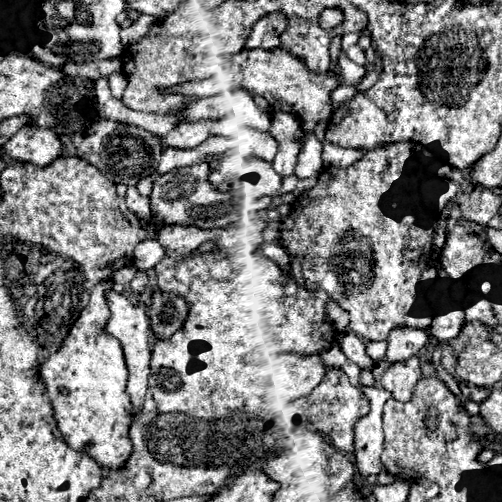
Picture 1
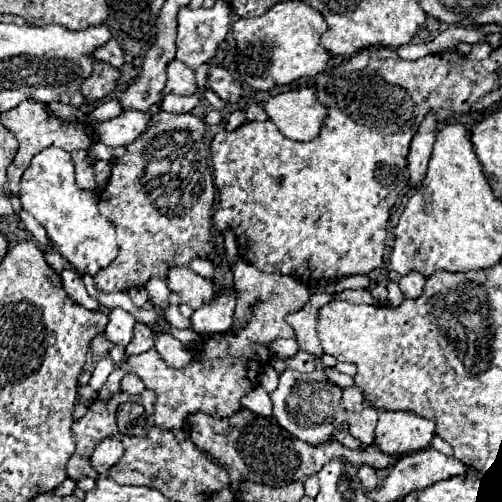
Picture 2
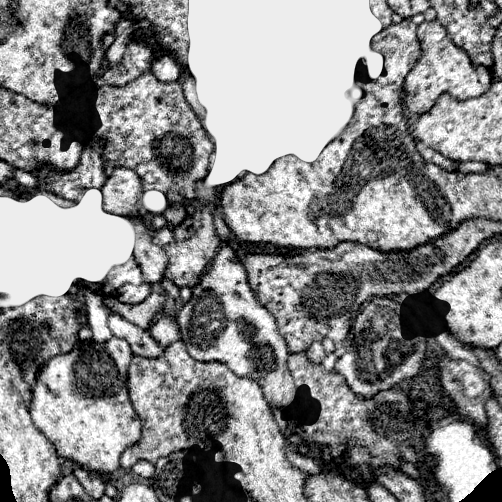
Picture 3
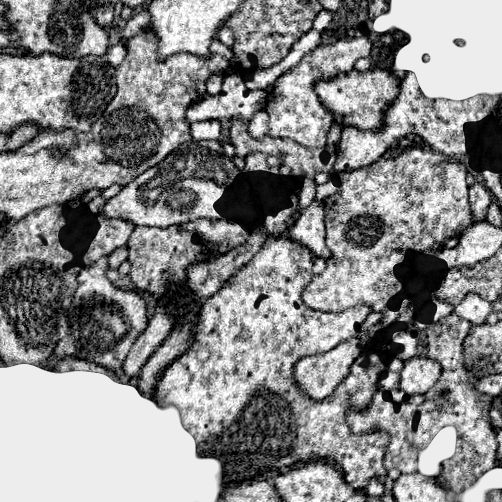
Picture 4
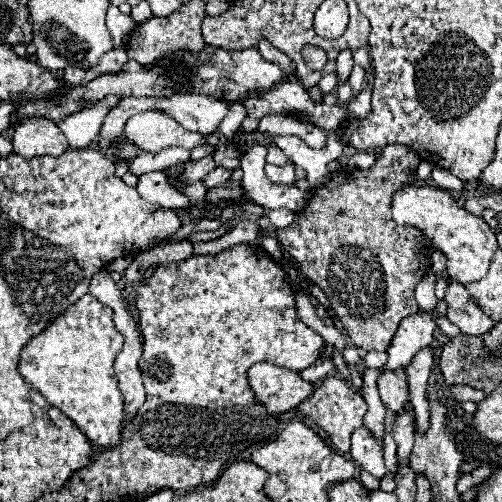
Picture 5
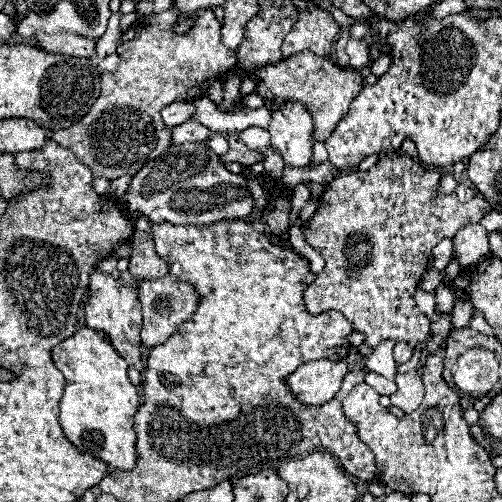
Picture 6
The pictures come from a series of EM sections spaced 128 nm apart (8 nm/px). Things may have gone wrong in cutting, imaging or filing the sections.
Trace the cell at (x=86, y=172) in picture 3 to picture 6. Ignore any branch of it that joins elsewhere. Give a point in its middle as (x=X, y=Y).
(x=326, y=92)

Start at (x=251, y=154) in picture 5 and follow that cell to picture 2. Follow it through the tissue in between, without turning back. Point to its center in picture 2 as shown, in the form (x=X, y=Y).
(x=196, y=291)

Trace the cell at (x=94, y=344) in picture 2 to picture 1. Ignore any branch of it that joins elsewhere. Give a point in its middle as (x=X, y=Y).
(x=367, y=84)

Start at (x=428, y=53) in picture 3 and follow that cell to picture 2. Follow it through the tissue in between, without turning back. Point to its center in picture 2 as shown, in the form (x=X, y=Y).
(x=276, y=48)

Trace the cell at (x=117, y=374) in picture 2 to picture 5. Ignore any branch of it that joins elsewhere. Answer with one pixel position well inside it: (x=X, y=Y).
(x=345, y=62)

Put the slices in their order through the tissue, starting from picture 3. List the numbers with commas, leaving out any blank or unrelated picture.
3, 4, 6, 1, 5, 2

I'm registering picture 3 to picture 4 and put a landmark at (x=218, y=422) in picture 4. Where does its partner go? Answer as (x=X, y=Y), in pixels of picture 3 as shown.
(x=387, y=195)

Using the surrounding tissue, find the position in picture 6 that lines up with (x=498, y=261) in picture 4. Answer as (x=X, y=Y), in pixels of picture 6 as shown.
(x=488, y=263)

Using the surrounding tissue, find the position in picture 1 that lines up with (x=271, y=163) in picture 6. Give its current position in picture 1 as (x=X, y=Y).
(x=270, y=156)

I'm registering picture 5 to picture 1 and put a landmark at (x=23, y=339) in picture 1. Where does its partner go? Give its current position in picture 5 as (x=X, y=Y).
(x=21, y=332)

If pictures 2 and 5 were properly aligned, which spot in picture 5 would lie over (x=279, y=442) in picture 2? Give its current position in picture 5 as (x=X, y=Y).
(x=168, y=85)

